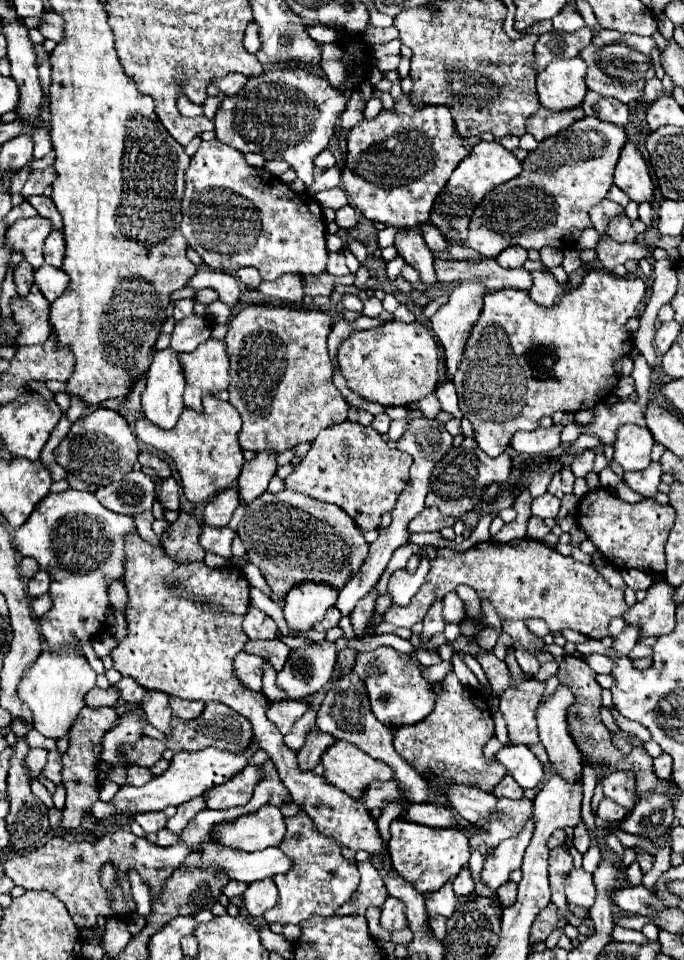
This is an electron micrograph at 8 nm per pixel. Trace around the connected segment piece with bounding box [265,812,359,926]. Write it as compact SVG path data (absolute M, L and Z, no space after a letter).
M299 812L295 818L287 818L287 834L281 842L281 850L293 858L295 868L287 874L273 876L277 888L279 888L279 900L277 904L265 912L265 920L269 924L301 924L303 920L309 920L309 916L333 916L335 910L349 900L353 890L357 890L359 876L357 866L353 866L345 856L341 854L341 846L333 840L323 836L311 818L305 812Z

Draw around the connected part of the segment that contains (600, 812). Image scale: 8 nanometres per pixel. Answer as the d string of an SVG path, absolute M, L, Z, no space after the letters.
M601 802L599 808L597 808L597 816L603 822L619 822L627 816L627 812L629 812L627 808L617 806L615 802Z

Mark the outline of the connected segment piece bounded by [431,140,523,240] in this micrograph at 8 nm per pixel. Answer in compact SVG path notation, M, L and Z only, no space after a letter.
M491 140L491 142L475 144L471 148L469 156L465 156L465 160L453 170L449 182L439 192L439 196L433 204L433 210L431 210L431 224L437 226L445 234L445 238L449 238L451 230L457 230L459 232L457 238L465 240L467 238L467 224L471 218L471 206L477 206L491 188L517 178L521 174L521 170L523 170L521 162L515 158L515 154L505 150L499 142Z

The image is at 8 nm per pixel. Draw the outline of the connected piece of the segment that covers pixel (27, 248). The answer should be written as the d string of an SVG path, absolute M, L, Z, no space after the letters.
M41 216L21 218L7 230L7 248L11 252L21 252L33 270L37 270L45 262L43 244L51 230L51 222Z

